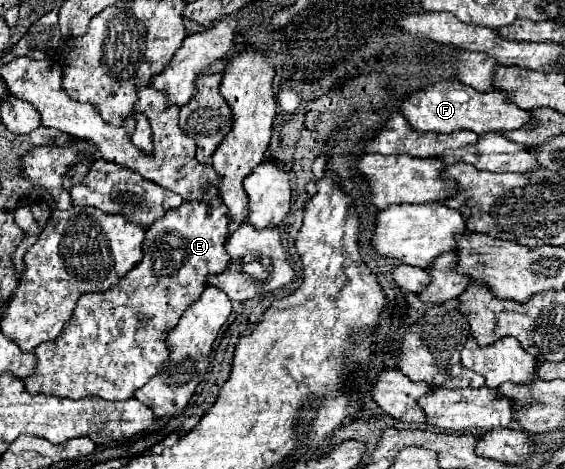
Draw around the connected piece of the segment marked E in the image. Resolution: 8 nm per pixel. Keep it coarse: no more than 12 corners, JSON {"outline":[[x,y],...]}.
{"outline":[[210,187],[146,229],[142,261],[34,349],[30,394],[124,401],[222,273]]}

